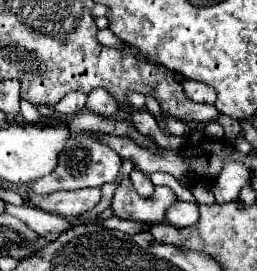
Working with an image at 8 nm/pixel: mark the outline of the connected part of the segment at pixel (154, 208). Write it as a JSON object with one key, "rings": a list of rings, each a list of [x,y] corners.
{"rings":[[[123,176],[115,190],[111,208],[119,218],[129,218],[145,224],[161,224],[165,222],[167,206],[171,206],[175,200],[177,196],[169,186],[156,186],[152,197],[141,198],[135,194],[129,176]]]}

